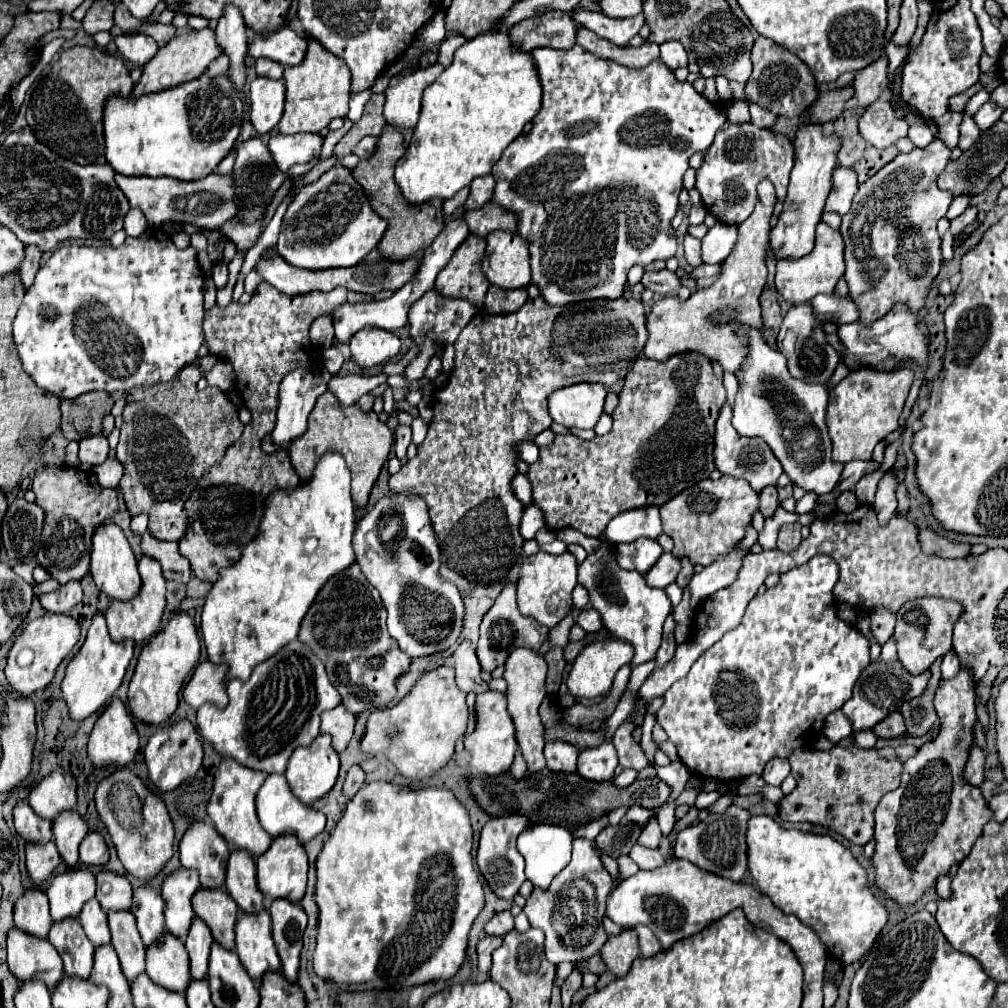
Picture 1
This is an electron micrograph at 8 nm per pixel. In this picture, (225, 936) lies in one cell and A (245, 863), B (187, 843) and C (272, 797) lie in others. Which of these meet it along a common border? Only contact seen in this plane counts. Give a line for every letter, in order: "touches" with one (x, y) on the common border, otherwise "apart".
A: touches (232, 898)
B: touches (211, 888)
C: apart

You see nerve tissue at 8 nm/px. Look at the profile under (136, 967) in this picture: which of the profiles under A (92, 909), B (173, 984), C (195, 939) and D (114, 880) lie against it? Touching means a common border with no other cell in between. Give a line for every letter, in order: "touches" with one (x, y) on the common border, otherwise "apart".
A: touches (109, 928)
B: touches (144, 959)
C: apart
D: touches (118, 909)

